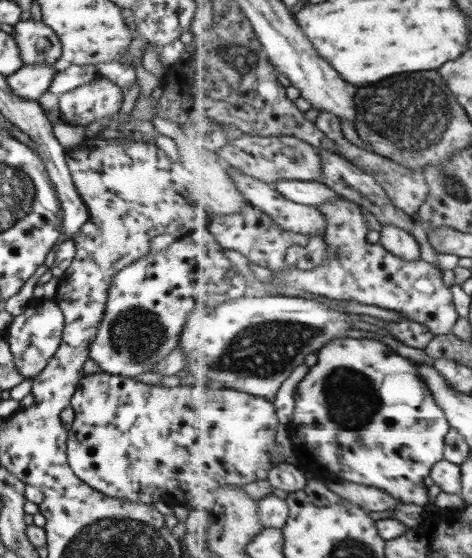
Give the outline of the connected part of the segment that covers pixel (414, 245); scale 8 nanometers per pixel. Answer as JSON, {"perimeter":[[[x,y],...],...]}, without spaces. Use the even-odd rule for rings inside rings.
{"perimeter":[[[387,224],[382,229],[380,241],[389,251],[409,261],[417,261],[423,258],[422,245],[416,235],[409,230],[395,224]]]}

